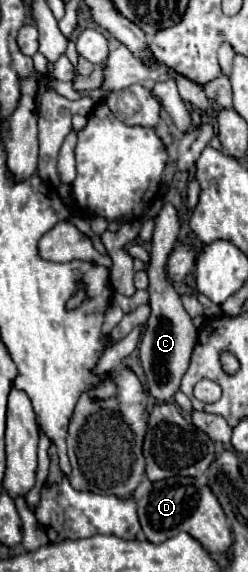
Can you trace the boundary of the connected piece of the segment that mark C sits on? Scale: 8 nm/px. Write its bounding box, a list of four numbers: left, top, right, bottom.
[140,203,196,401]

